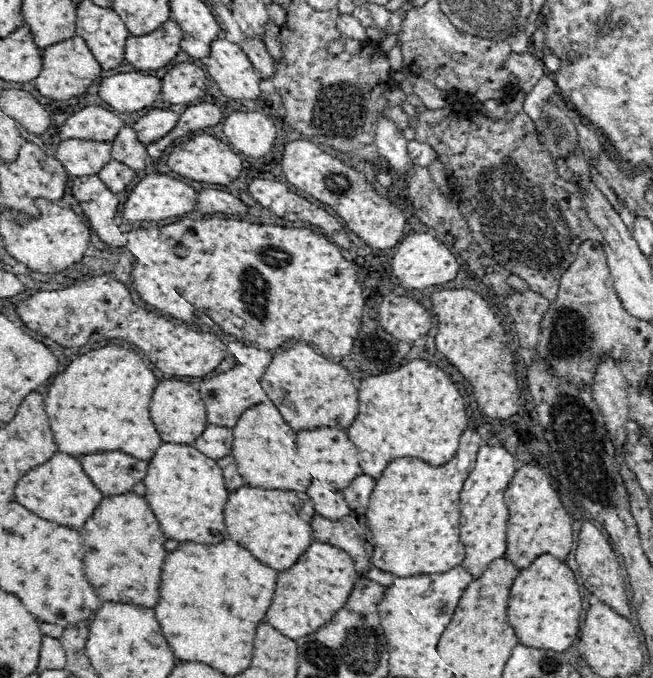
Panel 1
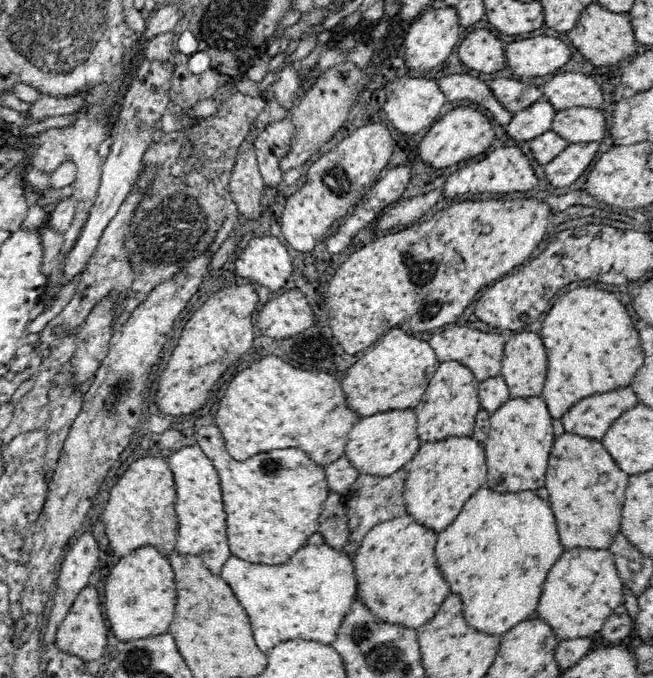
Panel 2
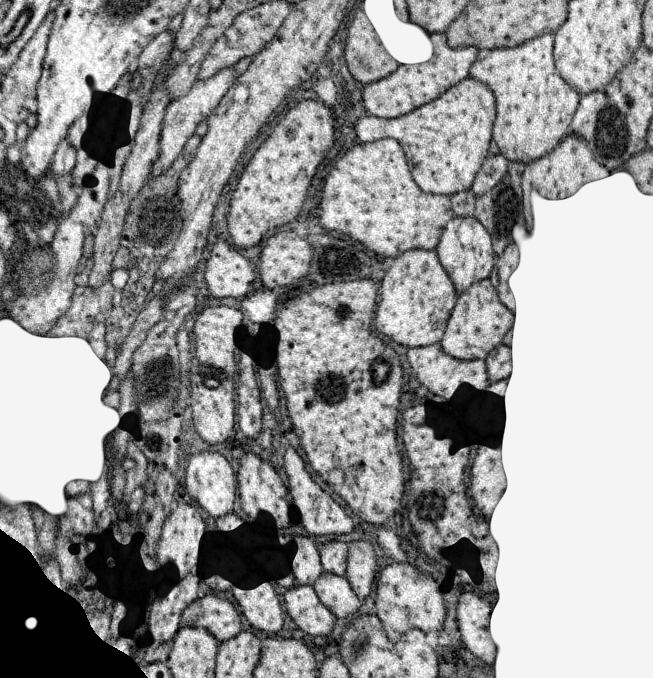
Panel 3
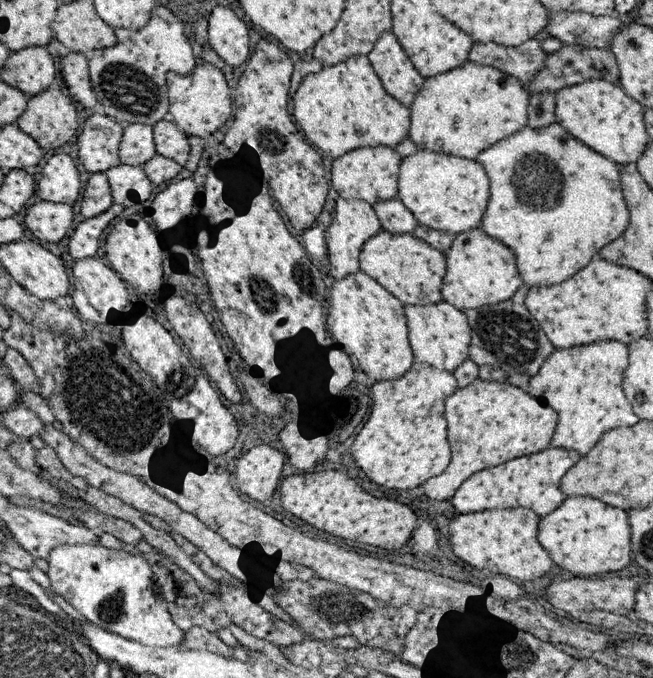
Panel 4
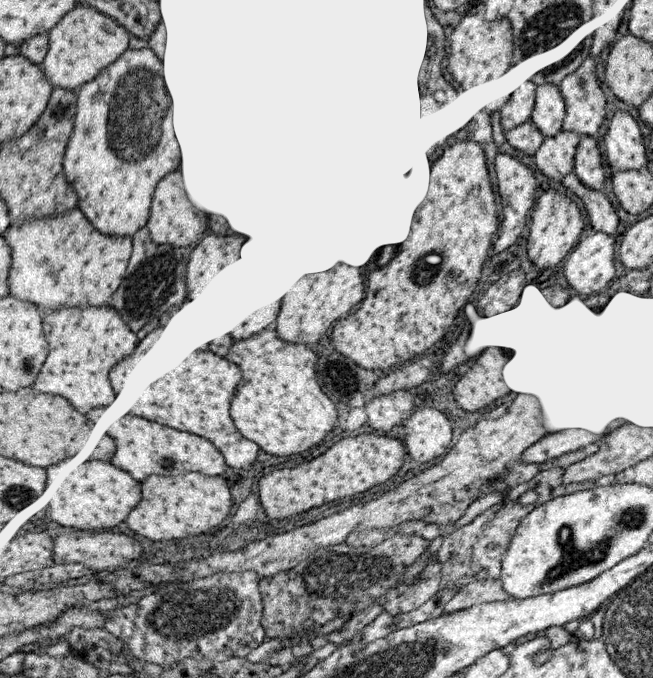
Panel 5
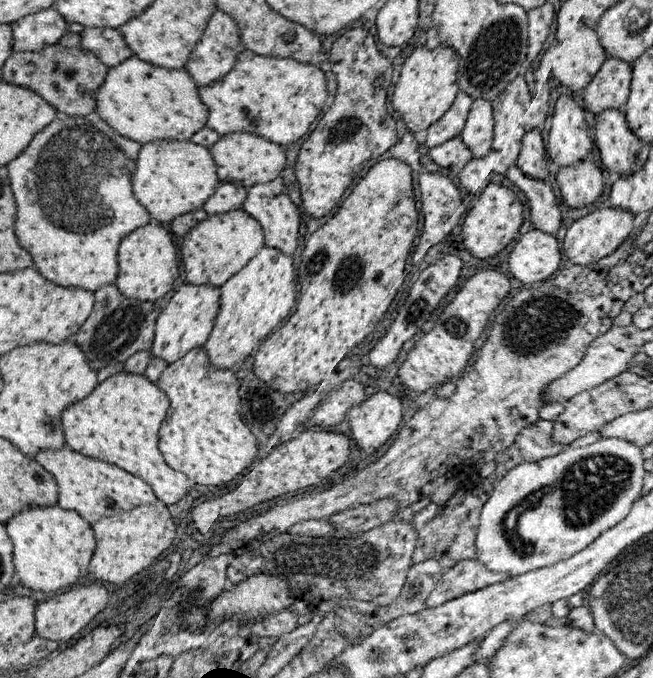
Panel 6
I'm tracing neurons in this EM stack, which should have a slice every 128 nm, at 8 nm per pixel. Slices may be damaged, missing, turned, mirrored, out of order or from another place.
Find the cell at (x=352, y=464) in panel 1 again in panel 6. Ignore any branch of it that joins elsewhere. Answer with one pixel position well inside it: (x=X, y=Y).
(x=188, y=321)

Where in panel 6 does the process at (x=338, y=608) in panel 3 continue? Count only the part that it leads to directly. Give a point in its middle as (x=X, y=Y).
(x=478, y=133)

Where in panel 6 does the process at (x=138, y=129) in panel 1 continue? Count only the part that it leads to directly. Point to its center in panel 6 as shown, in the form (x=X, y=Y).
(x=533, y=159)

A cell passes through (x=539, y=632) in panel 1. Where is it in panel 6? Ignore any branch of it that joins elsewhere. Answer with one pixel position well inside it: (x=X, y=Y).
(x=52, y=550)

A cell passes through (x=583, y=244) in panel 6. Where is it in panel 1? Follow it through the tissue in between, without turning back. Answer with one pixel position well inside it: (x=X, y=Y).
(x=230, y=67)

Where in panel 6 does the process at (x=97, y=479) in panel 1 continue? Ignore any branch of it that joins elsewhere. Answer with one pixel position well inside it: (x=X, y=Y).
(x=221, y=46)

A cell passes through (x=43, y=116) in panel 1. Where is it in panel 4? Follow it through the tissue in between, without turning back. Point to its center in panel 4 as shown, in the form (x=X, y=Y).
(x=74, y=68)

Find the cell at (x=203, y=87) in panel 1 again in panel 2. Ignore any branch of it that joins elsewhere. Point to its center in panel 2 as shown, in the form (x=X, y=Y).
(x=480, y=51)

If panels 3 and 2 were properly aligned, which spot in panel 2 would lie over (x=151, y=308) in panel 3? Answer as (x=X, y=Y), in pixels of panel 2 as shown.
(x=238, y=167)

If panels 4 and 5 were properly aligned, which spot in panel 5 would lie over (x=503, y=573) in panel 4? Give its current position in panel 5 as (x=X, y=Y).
(x=174, y=537)

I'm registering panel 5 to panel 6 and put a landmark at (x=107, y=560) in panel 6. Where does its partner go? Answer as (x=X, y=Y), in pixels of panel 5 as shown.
(x=150, y=516)

